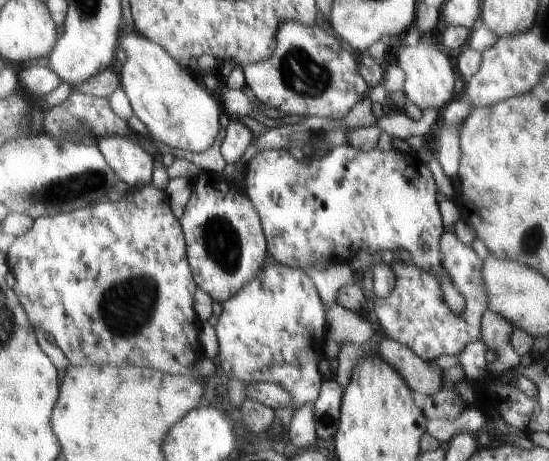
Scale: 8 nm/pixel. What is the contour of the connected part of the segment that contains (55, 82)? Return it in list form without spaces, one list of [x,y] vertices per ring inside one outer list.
[[[37,64],[21,73],[18,89],[24,89],[31,97],[37,99],[39,96],[52,94],[61,87],[61,84],[62,77],[51,66]]]

